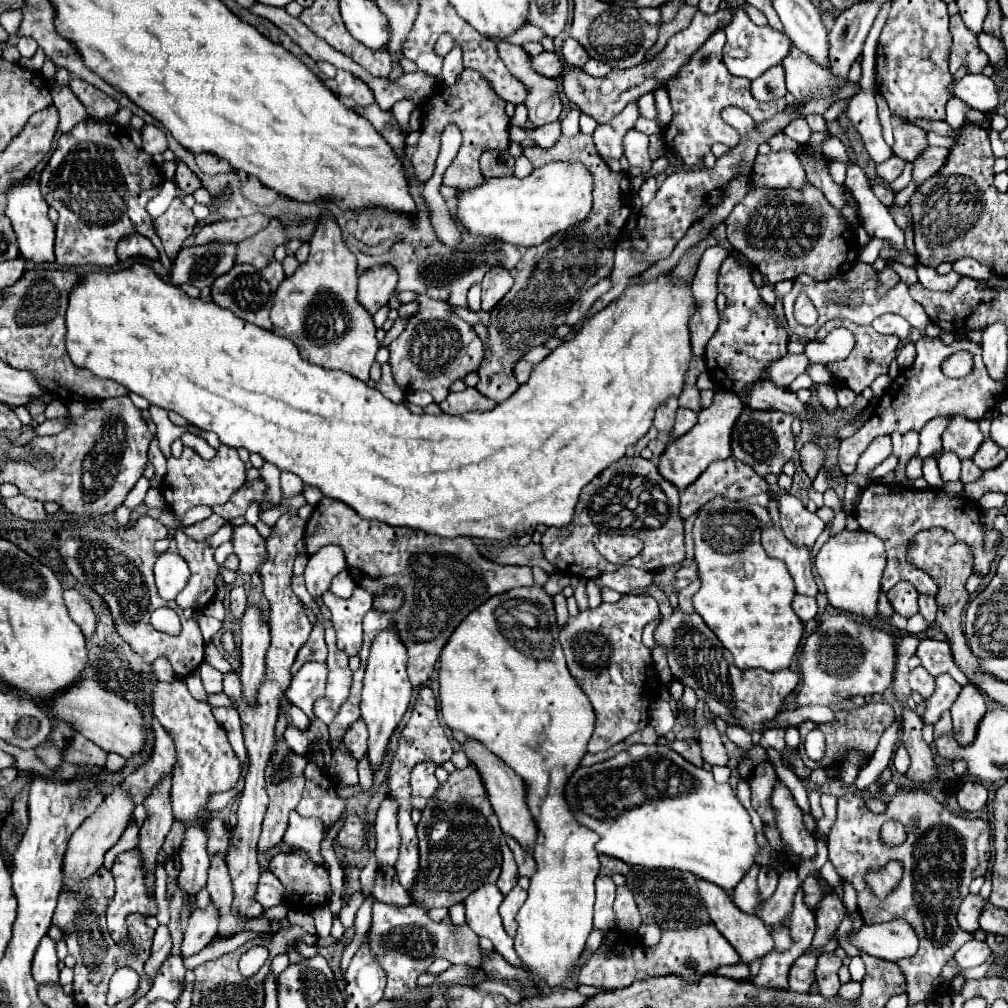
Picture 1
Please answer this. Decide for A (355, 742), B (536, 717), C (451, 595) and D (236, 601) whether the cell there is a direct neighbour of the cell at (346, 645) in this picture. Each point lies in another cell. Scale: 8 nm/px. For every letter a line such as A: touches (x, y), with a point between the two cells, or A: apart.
A: apart
B: apart
C: touches (362, 630)
D: apart

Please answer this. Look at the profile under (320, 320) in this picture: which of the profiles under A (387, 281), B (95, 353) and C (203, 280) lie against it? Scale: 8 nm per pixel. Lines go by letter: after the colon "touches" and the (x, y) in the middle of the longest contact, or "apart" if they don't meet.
A: touches (358, 300)
B: touches (315, 364)
C: apart

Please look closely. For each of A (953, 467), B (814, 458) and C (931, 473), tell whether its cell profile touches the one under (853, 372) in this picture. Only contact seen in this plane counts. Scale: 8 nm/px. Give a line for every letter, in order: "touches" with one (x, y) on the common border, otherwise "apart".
A: apart
B: apart
C: apart

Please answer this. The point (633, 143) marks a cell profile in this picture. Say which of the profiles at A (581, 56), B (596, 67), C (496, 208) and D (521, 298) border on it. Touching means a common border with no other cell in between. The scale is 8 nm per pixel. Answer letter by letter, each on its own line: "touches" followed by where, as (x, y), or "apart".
A: apart
B: apart
C: apart
D: touches (630, 184)

